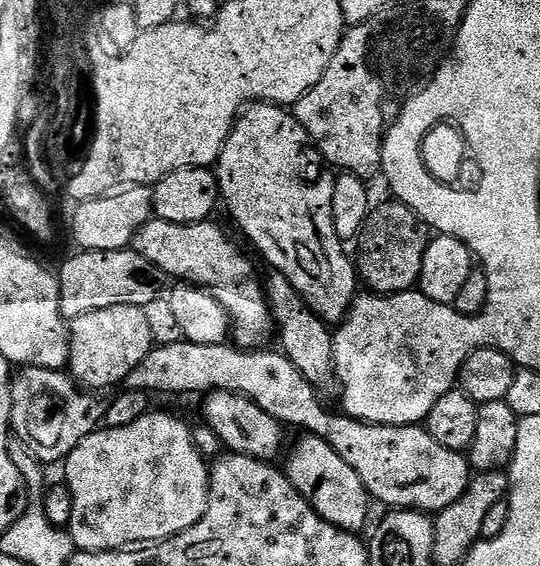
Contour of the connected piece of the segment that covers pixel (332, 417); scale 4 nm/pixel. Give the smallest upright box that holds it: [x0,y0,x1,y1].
[124,342,472,513]

